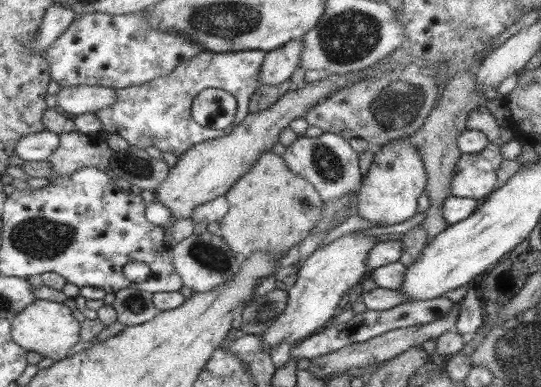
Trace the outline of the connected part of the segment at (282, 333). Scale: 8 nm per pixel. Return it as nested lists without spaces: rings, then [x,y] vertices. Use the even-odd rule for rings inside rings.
[[[353,232],[319,247],[298,270],[297,282],[287,291],[289,297],[286,310],[260,335],[263,348],[271,349],[285,341],[296,345],[329,325],[339,313],[342,296],[348,294],[366,273],[368,254],[377,243],[374,237]]]

